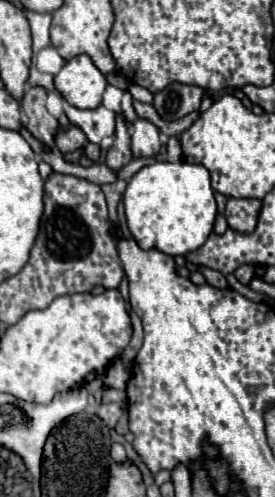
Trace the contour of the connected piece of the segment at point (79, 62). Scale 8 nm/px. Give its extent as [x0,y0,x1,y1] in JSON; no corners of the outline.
[54,55,108,109]

